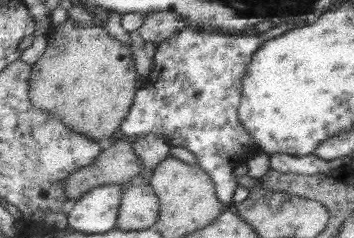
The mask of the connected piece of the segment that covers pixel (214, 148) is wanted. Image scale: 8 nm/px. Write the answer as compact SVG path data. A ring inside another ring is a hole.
M197 27L187 28L173 34L167 40L155 45L153 54L154 65L152 71L136 94L129 116L121 125L121 131L125 136L137 138L154 133L164 139L172 147L186 148L192 152L197 163L209 173L217 185L217 195L225 204L233 202L235 189L240 186L234 171L239 164L247 163L247 159L257 152L253 137L241 123L240 106L242 101L243 81L247 68L253 62L253 58L259 48L265 42L279 37L279 27L259 35L259 37L241 37L241 35L218 32L217 34L204 33Z

